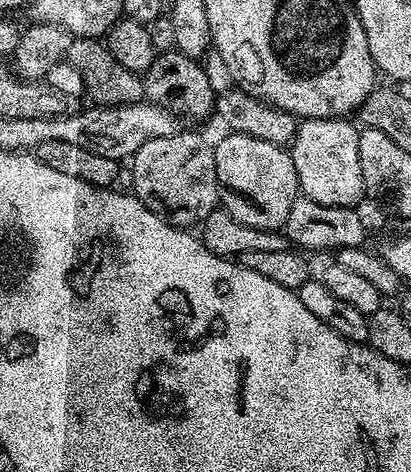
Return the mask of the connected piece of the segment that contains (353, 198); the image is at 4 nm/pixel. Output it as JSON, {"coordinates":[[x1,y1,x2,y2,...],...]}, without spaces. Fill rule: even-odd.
{"coordinates":[[339,117,336,119,304,119,297,124,297,131,288,150,292,157,292,165,296,165,298,190,305,198,316,201,320,205,353,208,357,208,358,202,364,199,366,186,360,169,359,128,353,127,350,122,349,118]]}

